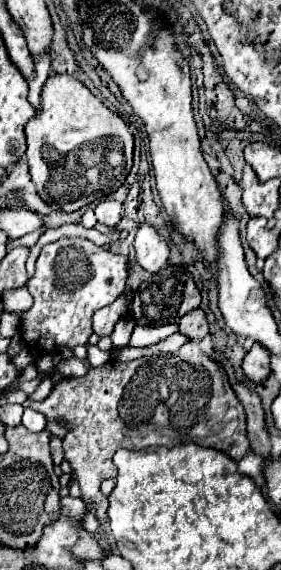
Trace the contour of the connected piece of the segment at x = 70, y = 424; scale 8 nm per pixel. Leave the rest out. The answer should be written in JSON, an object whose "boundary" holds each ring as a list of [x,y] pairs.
{"boundary":[[[188,341],[176,353],[156,355],[156,357],[140,357],[134,361],[108,361],[102,367],[92,367],[84,377],[62,379],[54,385],[52,393],[44,401],[34,401],[32,409],[40,411],[48,423],[62,421],[66,435],[62,437],[66,461],[72,465],[76,479],[80,483],[82,501],[94,509],[96,519],[101,522],[99,538],[108,538],[108,548],[116,552],[116,543],[110,536],[107,511],[109,501],[100,493],[100,483],[104,479],[116,477],[116,467],[112,463],[112,455],[116,449],[146,449],[146,447],[176,447],[182,443],[200,443],[204,447],[214,447],[224,451],[234,461],[244,457],[248,451],[246,439],[246,415],[242,403],[230,387],[228,373],[212,361],[204,351],[200,351],[198,343]]]}

